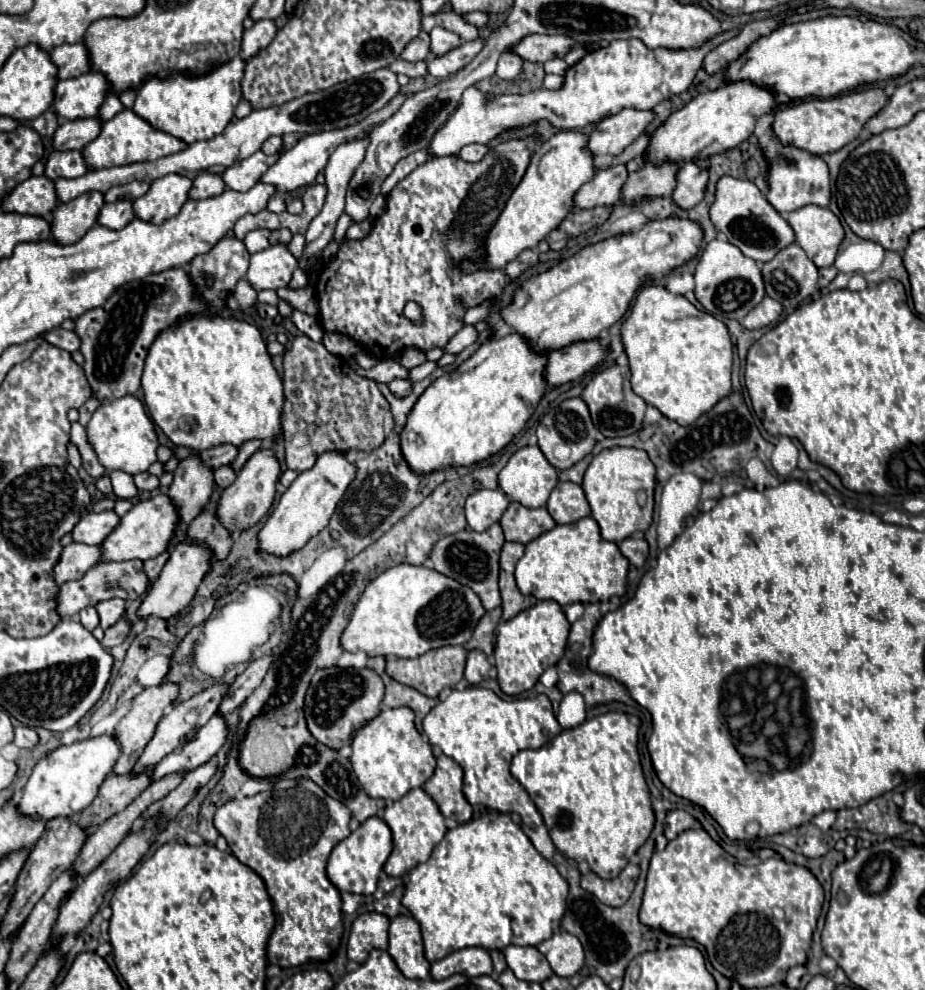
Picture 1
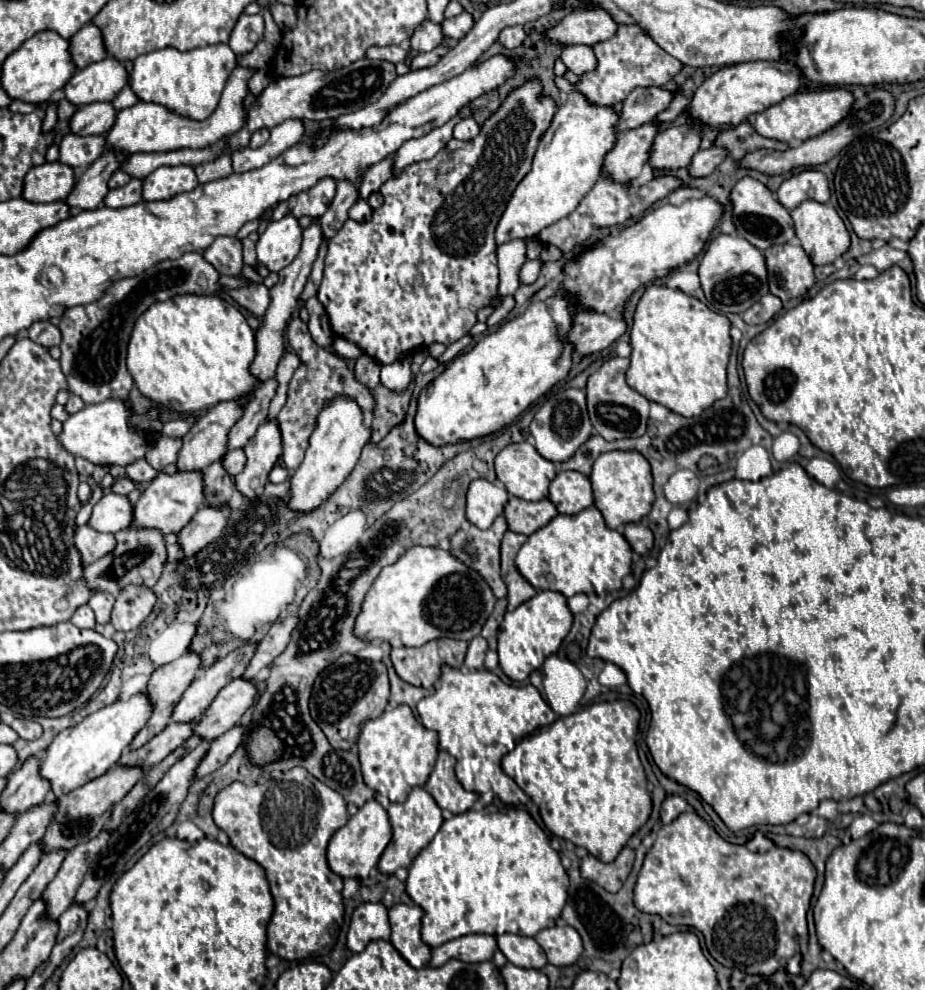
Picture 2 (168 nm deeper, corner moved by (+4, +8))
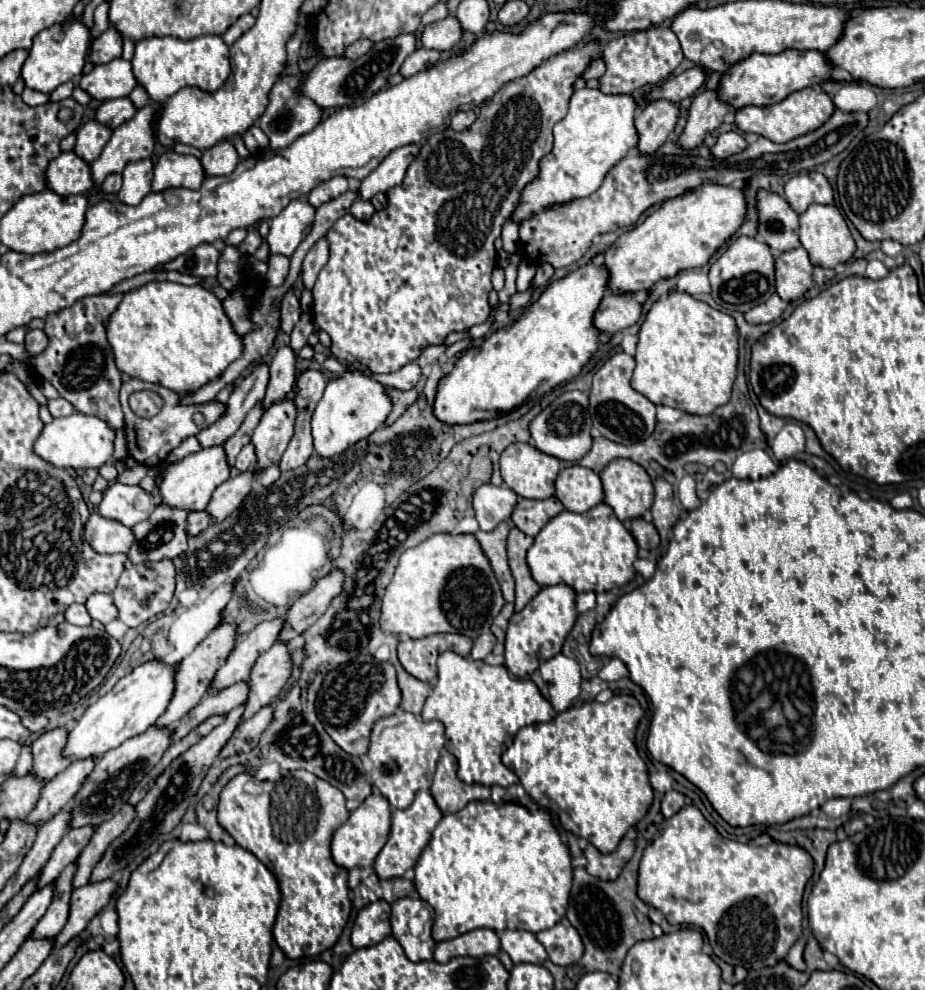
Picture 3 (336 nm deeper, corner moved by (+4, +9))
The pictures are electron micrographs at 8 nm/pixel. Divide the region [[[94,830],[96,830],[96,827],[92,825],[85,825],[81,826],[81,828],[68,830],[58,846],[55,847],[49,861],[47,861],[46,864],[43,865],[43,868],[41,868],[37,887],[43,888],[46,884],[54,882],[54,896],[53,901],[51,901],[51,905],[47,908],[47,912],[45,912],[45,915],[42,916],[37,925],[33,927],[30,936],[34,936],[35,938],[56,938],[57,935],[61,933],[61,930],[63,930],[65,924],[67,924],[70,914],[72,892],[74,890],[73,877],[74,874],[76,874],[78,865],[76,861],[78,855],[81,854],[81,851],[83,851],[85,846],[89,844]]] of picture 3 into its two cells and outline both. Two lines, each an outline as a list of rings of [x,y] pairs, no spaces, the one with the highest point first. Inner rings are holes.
[[[85,825],[81,828],[70,829],[65,833],[49,861],[41,868],[38,888],[43,888],[46,884],[54,882],[69,863],[77,861],[78,855],[89,844],[94,830],[96,830],[95,826]]]
[[[71,862],[58,878],[55,879],[54,896],[47,912],[33,927],[30,936],[35,938],[56,938],[67,924],[70,914],[70,902],[72,897],[73,877],[76,874],[77,862]]]

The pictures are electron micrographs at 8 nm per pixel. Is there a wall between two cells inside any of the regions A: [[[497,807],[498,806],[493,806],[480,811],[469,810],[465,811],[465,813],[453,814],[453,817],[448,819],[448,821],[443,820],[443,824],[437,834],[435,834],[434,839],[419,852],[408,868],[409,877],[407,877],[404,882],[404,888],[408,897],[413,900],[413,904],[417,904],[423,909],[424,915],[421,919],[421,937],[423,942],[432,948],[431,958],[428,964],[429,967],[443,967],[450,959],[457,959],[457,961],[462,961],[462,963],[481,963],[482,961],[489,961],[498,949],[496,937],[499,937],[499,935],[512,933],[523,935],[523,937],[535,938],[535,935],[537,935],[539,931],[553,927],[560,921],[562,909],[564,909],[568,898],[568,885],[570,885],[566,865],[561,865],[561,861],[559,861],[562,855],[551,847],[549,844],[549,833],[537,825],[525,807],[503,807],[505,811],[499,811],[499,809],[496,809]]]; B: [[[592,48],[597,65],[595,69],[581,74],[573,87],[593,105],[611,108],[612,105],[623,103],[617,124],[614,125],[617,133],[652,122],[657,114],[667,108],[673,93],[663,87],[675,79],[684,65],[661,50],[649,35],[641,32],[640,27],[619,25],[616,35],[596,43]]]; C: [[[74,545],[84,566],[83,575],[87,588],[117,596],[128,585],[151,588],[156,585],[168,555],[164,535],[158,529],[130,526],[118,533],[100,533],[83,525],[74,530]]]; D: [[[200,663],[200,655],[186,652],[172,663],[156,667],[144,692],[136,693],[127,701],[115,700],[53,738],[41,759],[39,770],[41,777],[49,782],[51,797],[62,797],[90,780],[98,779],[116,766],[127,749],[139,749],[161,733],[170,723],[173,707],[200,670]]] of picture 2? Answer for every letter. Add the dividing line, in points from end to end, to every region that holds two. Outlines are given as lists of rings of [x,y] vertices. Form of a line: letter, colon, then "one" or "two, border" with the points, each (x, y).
A: two, border (495, 938), (491, 934), (484, 933), (465, 934), (442, 942), (432, 948)
B: two, border (662, 88), (659, 86), (637, 86), (622, 102)
C: two, border (114, 534), (115, 543), (112, 549), (97, 560), (84, 566)
D: two, border (144, 691), (144, 694), (151, 703), (150, 714), (143, 726), (131, 739), (129, 748)

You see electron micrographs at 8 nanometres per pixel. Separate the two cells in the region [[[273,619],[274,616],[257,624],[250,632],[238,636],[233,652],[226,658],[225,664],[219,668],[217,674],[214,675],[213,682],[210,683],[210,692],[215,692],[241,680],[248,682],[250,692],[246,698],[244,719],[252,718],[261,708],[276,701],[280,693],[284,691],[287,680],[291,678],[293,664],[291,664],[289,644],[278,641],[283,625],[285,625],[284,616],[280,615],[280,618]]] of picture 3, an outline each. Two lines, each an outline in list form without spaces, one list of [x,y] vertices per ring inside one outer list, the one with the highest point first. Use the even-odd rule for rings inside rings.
[[[274,616],[257,624],[253,630],[238,636],[233,652],[226,658],[225,664],[219,668],[210,683],[210,692],[225,689],[241,680],[248,680],[251,669],[257,659],[278,641],[283,625],[284,616]]]
[[[275,641],[275,644],[261,654],[251,669],[249,679],[249,696],[246,698],[244,719],[252,718],[261,708],[276,701],[284,691],[287,680],[291,678],[291,652],[289,644]]]

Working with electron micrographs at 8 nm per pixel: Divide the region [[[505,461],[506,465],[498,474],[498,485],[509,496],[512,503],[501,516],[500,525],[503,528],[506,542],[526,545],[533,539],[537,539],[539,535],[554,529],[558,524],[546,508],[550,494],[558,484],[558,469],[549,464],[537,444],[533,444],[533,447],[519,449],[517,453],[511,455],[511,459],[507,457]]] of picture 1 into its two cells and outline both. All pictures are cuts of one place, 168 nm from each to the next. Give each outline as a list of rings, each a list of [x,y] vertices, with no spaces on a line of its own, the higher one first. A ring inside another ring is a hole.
[[[537,444],[533,447],[523,447],[517,453],[511,455],[511,459],[505,459],[506,465],[498,474],[499,488],[503,490],[511,502],[516,502],[529,509],[538,509],[546,506],[553,488],[558,484],[558,469],[552,467],[545,459]]]
[[[516,502],[509,505],[500,520],[506,542],[523,545],[554,529],[557,524],[546,506],[529,509]]]

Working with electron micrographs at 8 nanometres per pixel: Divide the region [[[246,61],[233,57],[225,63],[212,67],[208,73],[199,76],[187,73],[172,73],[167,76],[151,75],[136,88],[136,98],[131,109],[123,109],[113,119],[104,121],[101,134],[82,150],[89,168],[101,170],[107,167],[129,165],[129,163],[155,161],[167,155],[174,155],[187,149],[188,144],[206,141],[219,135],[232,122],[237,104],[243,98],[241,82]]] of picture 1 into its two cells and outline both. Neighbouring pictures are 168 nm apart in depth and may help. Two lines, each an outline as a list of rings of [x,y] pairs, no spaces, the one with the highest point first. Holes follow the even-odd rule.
[[[236,56],[215,65],[204,75],[192,76],[180,72],[167,76],[151,75],[136,88],[132,111],[149,121],[155,129],[178,137],[185,143],[213,139],[232,122],[237,104],[243,98],[241,82],[245,66],[246,61]]]
[[[123,109],[113,119],[104,121],[101,134],[82,150],[89,168],[101,170],[107,167],[129,165],[129,163],[155,161],[187,149],[188,143],[165,131],[155,129],[149,121],[139,117],[131,109]]]

